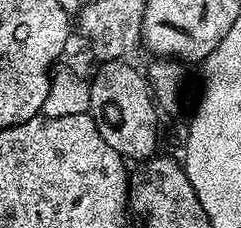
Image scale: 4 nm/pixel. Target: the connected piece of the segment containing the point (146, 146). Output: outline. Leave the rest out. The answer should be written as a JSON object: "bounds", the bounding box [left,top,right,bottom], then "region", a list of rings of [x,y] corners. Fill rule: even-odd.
{"bounds":[89,59,159,162],"region":[[[122,59],[109,60],[98,65],[99,73],[91,80],[89,114],[101,138],[105,138],[105,142],[109,142],[109,146],[113,146],[119,156],[128,161],[142,162],[156,151],[155,143],[159,140],[159,120],[155,117],[156,100],[151,95],[146,75],[127,63],[126,59]]]}

